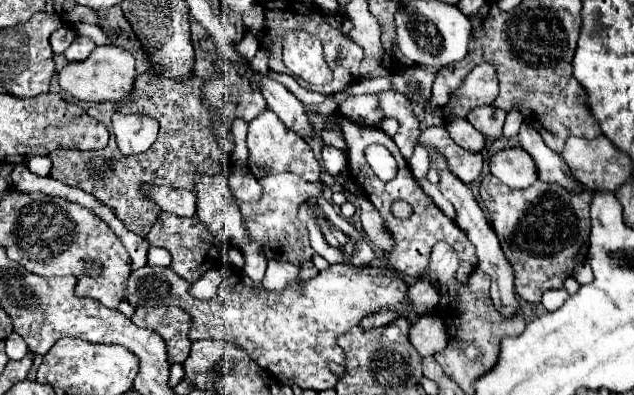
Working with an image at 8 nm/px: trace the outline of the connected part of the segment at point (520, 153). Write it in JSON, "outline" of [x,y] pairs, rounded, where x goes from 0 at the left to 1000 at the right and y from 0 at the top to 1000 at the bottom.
{"outline":[[[797,375],[774,395],[774,441],[806,476],[831,476],[847,456],[841,400],[825,375]]]}

